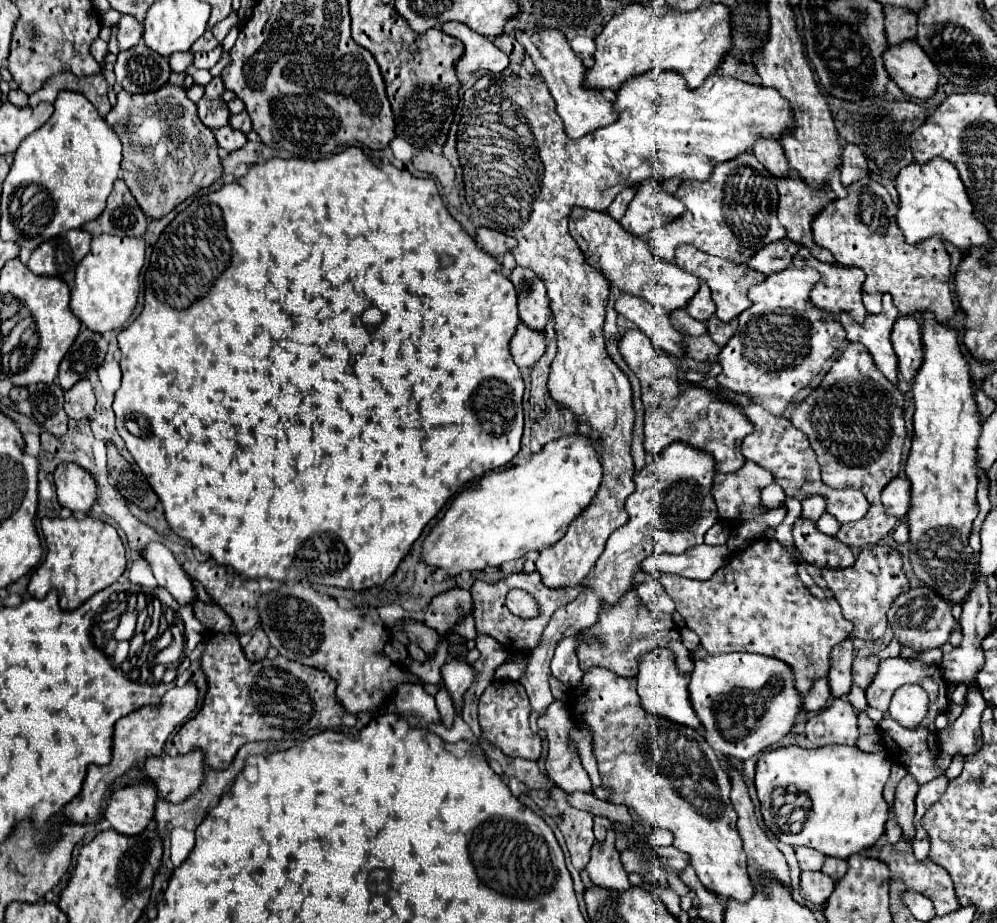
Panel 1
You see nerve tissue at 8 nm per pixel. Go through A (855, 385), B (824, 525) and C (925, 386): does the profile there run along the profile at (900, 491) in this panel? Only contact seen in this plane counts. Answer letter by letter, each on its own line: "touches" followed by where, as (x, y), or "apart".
A: touches (883, 505)
B: apart
C: touches (910, 497)

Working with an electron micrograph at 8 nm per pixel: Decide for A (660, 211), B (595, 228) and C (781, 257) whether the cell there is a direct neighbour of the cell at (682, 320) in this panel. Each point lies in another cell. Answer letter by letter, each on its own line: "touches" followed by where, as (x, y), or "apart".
A: apart
B: touches (675, 309)
C: apart

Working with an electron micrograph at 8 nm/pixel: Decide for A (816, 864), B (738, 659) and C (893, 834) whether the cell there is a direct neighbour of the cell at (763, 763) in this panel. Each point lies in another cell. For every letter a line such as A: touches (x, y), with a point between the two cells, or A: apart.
A: touches (812, 848)
B: touches (766, 749)
C: touches (885, 823)

